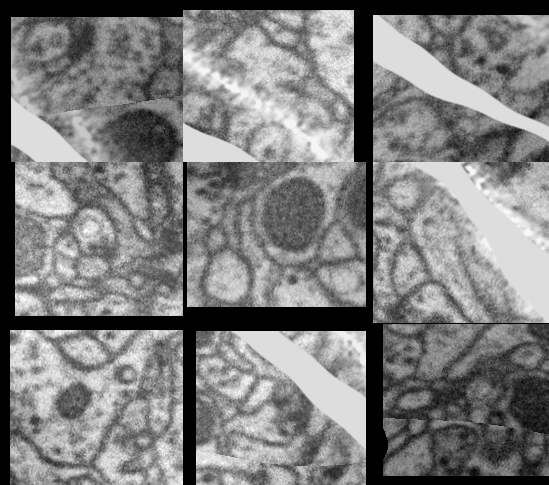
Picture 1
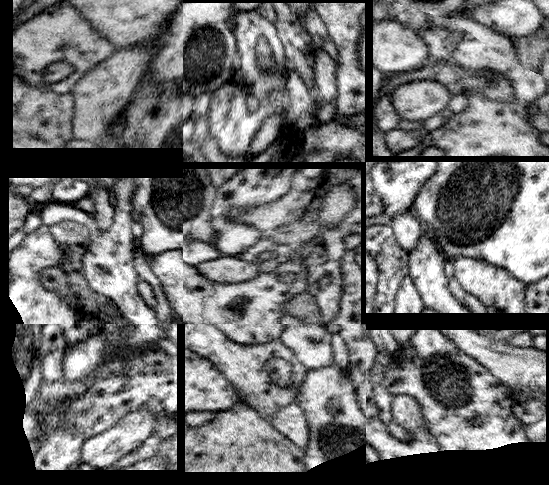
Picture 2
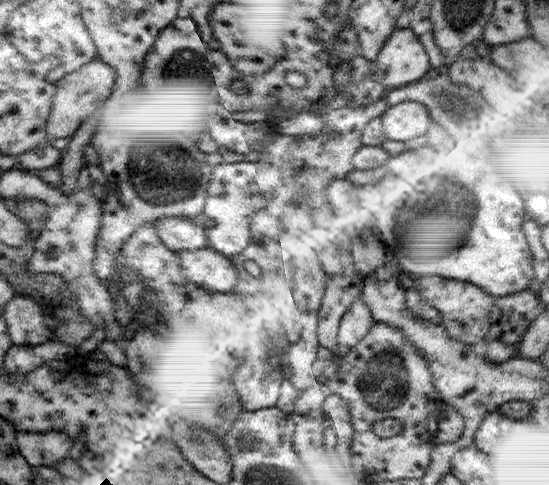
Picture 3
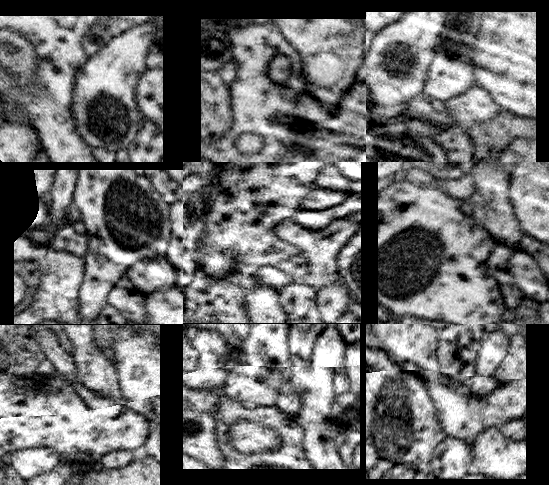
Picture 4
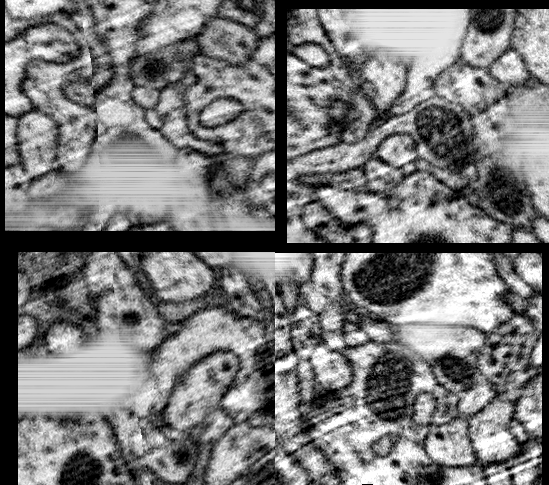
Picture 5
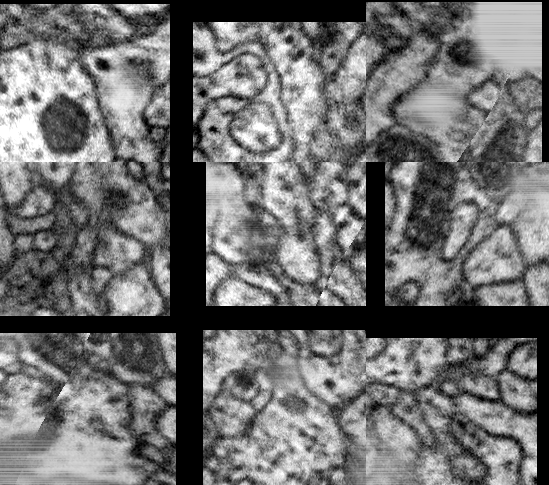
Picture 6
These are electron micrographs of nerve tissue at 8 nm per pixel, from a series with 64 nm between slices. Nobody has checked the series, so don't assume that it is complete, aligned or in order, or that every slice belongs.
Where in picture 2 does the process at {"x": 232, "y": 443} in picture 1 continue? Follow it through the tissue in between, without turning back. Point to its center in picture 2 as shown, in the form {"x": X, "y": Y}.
{"x": 289, "y": 218}

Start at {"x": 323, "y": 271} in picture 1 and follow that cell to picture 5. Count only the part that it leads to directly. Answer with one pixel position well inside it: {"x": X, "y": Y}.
{"x": 510, "y": 69}

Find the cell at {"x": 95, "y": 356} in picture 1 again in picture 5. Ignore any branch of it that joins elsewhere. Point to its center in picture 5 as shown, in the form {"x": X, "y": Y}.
{"x": 178, "y": 274}

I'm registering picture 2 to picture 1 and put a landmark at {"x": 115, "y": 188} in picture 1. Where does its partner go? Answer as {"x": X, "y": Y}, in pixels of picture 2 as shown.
{"x": 108, "y": 293}

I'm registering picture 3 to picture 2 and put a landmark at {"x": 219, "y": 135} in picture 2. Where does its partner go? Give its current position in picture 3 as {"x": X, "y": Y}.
{"x": 209, "y": 135}

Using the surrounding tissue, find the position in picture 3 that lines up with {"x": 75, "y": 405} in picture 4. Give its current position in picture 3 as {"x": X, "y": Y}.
{"x": 125, "y": 393}

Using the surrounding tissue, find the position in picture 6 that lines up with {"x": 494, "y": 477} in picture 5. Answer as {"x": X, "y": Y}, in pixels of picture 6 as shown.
{"x": 538, "y": 288}

